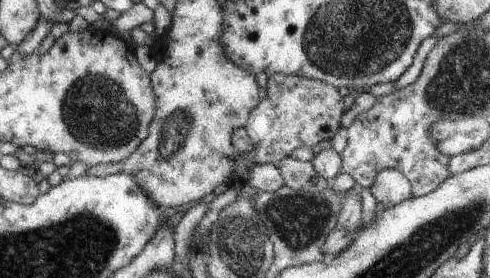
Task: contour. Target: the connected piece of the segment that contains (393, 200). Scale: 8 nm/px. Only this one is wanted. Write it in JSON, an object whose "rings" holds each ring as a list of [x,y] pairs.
{"rings":[[[392,169],[381,171],[369,190],[377,204],[384,204],[387,207],[394,207],[413,197],[408,178],[402,172]]]}

